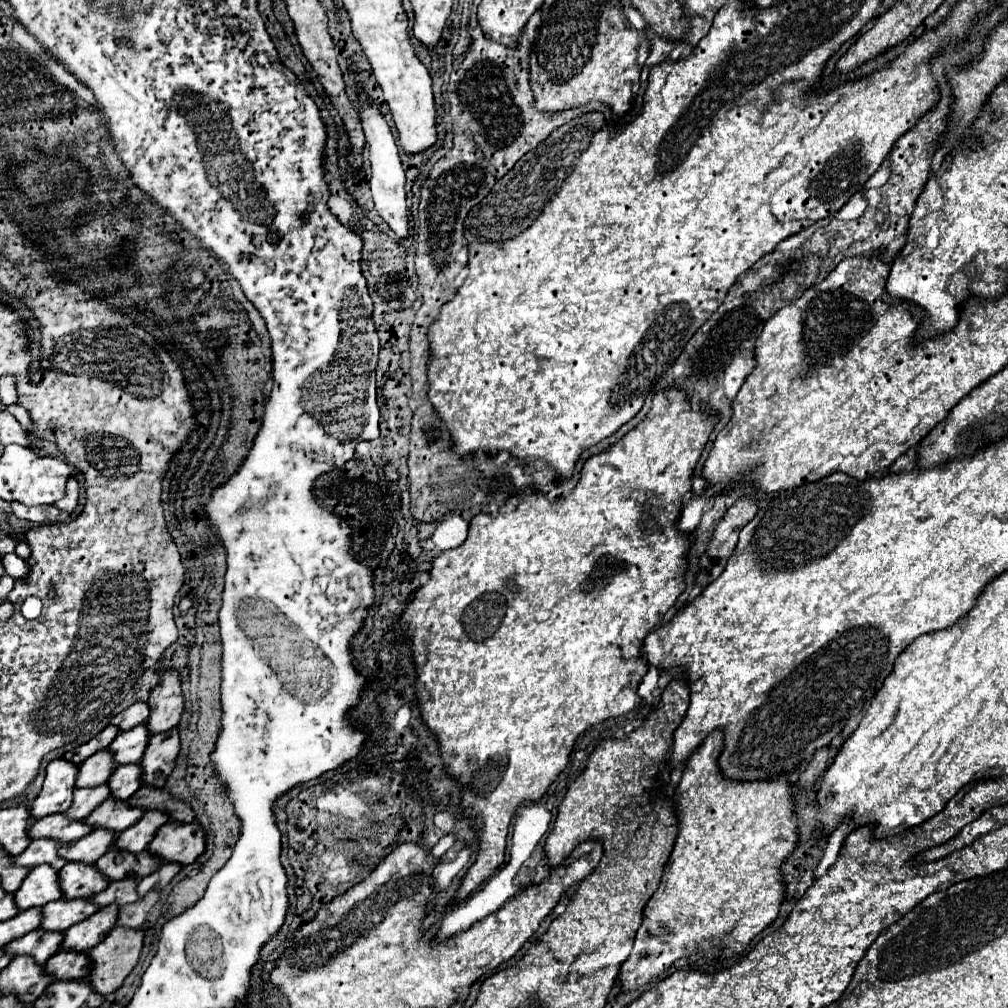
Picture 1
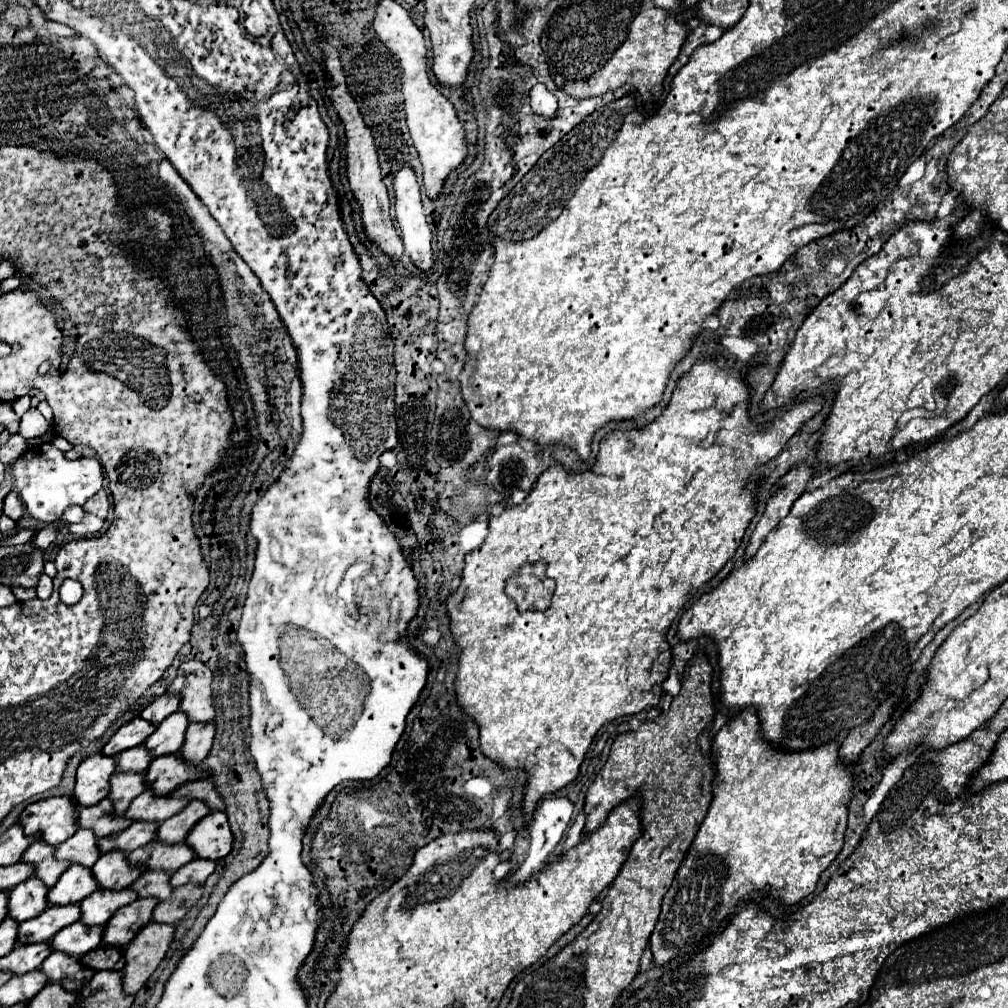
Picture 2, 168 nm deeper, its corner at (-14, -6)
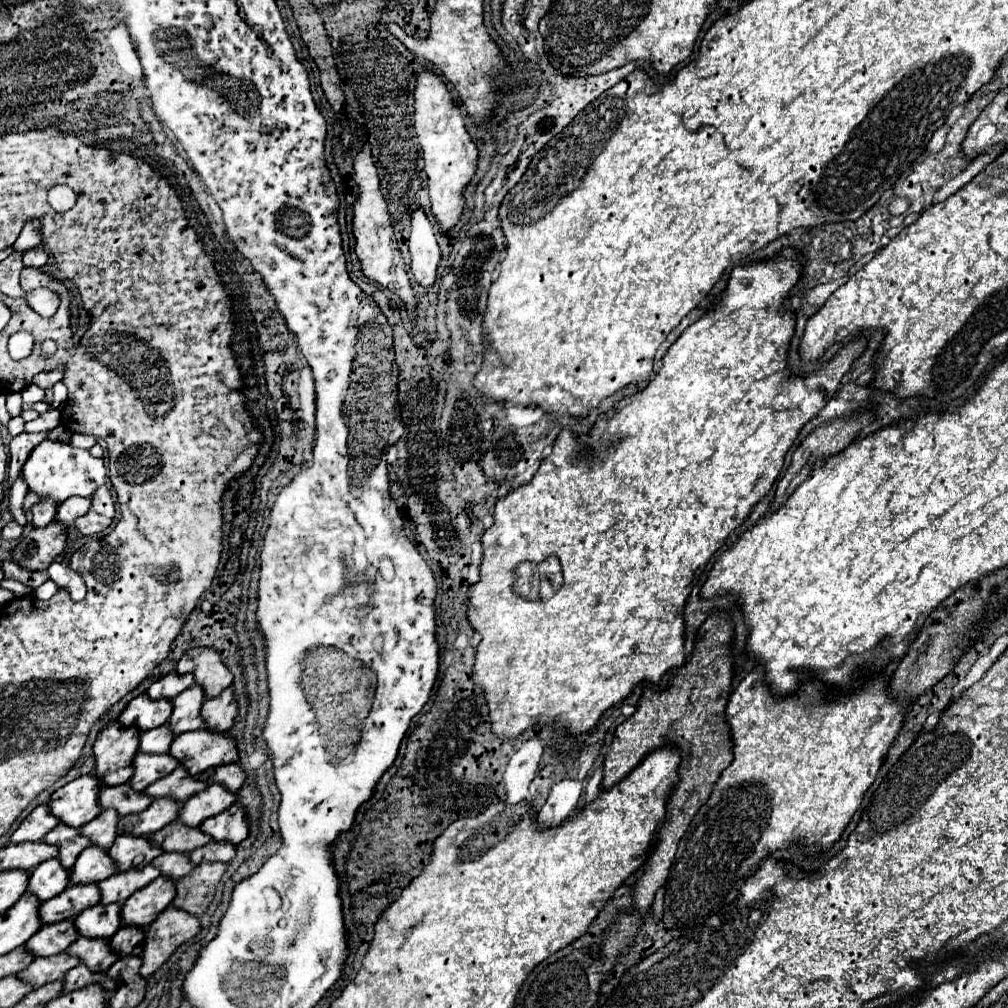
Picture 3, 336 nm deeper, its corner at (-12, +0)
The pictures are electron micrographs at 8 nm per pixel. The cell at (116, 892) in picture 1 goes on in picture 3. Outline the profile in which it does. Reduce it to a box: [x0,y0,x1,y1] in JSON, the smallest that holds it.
[152,853,196,879]

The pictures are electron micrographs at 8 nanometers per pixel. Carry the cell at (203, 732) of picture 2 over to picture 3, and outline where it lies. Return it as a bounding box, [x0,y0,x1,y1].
[202,687,238,731]

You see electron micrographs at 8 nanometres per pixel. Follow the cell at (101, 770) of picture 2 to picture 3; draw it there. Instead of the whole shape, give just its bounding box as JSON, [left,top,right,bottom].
[94,721,138,785]

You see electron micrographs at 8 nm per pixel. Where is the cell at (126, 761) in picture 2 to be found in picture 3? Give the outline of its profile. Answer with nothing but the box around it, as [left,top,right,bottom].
[140,725,174,753]

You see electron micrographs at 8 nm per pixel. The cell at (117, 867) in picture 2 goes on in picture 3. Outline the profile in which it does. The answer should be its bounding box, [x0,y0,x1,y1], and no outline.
[108,835,164,871]

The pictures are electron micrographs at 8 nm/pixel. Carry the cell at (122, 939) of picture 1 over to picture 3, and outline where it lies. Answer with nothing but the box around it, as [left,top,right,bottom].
[140,905,202,977]

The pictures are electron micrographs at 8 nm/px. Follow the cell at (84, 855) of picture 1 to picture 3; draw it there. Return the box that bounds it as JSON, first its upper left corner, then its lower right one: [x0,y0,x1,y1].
[118,799,182,835]

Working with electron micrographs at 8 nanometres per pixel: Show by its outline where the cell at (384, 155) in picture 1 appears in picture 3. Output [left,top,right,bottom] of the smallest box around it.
[410,209,440,287]

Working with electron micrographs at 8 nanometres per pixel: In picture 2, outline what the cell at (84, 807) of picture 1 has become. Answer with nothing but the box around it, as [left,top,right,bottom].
[108,773,144,815]

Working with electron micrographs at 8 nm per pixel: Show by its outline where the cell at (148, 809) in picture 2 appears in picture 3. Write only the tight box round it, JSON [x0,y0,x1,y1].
[144,765,210,803]

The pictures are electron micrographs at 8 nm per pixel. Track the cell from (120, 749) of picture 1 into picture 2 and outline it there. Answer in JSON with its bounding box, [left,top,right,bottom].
[144,711,188,757]

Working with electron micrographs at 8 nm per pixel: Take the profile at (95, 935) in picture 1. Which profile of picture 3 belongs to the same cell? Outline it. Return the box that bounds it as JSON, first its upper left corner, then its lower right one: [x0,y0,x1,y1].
[122,875,176,927]

